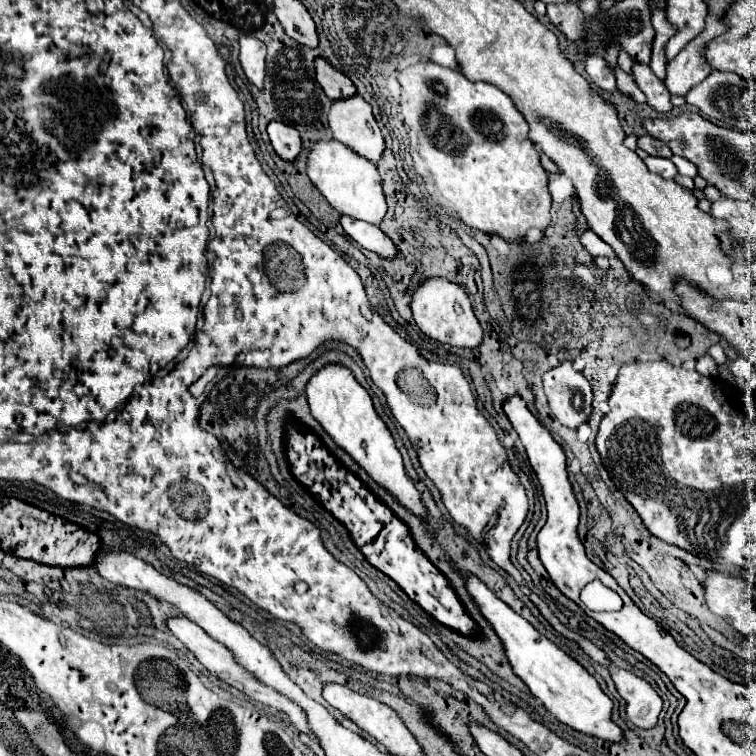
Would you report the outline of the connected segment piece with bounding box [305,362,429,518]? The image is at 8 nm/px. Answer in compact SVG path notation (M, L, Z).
M333 362L333 364L325 364L323 368L319 368L309 378L309 382L305 386L305 396L307 396L313 418L325 428L325 432L335 440L337 446L347 450L351 454L351 458L363 470L367 470L371 474L371 478L375 478L375 482L379 482L383 488L387 488L397 498L397 502L401 502L405 508L409 508L417 516L423 516L423 518L429 516L427 508L421 504L417 488L405 474L401 454L395 448L395 440L393 440L389 428L377 416L371 396L355 380L353 372L347 366Z

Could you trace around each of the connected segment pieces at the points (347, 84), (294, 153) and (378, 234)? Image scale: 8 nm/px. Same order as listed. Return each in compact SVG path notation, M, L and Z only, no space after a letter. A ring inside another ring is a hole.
M325 58L315 60L315 70L317 70L317 82L321 84L321 88L329 100L351 98L357 94L355 84L345 74L335 70Z
M269 122L267 132L269 132L271 146L275 148L277 156L283 162L295 162L299 158L303 144L301 144L299 132L293 126L287 126L283 122Z
M341 216L341 226L347 232L347 236L351 236L365 250L371 250L387 260L395 260L399 256L399 248L379 226L373 226L349 216Z

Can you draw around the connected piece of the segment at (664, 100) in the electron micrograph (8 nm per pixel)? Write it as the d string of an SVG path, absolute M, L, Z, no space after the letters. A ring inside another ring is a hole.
M633 60L633 68L631 68L637 86L645 92L647 96L647 104L653 106L659 112L667 112L671 110L671 102L669 102L669 94L667 88L663 86L663 80L659 80L653 70L649 68L649 64L641 64Z

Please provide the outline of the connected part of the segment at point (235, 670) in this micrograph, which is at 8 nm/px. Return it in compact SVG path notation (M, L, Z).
M175 616L175 618L167 618L167 628L169 628L169 630L195 654L195 658L197 658L213 676L217 676L221 682L225 682L225 684L229 684L229 686L233 686L233 688L245 692L249 698L253 698L253 700L257 700L257 702L261 702L261 704L267 704L267 706L271 706L271 708L275 708L275 710L285 712L285 714L289 716L289 720L293 722L293 726L297 726L301 732L309 734L309 726L307 726L305 714L303 714L303 710L301 710L297 704L293 704L293 702L291 702L289 698L285 698L283 694L279 694L279 692L275 692L275 690L263 686L259 680L255 680L251 674L247 674L247 672L233 660L233 654L231 654L223 644L215 642L213 638L209 638L197 624L193 624L191 620L187 620L187 618L183 618L183 616Z

